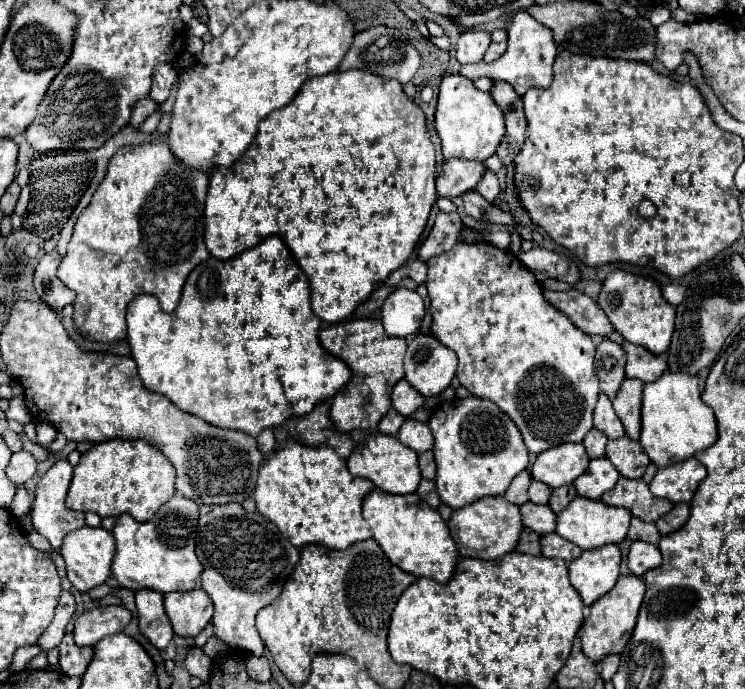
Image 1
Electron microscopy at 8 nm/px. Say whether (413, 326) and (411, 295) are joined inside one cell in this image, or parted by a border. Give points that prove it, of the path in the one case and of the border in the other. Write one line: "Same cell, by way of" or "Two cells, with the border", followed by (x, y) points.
Same cell, by way of (402, 301)

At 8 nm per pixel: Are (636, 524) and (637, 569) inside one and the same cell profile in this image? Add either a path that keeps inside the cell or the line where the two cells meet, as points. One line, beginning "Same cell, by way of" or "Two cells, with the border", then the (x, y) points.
Two cells, with the border (633, 541), (643, 541), (648, 542), (649, 544), (658, 545)

